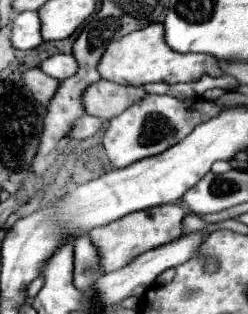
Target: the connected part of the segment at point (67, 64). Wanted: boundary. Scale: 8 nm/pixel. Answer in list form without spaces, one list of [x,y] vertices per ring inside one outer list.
[[[58,53],[58,55],[52,55],[48,59],[44,59],[40,63],[40,69],[54,77],[54,79],[66,79],[66,77],[72,77],[72,73],[76,73],[76,59],[72,55],[64,55],[64,53]]]

